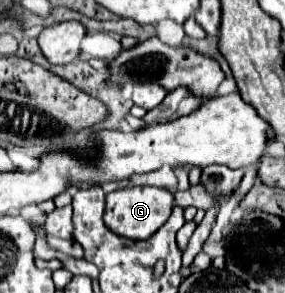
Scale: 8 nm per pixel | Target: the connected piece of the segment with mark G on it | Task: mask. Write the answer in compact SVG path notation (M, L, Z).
M132 187L132 189L122 189L106 195L106 213L104 213L104 223L106 227L126 239L132 241L144 241L152 237L170 217L170 211L174 207L174 195L166 189L160 187Z

